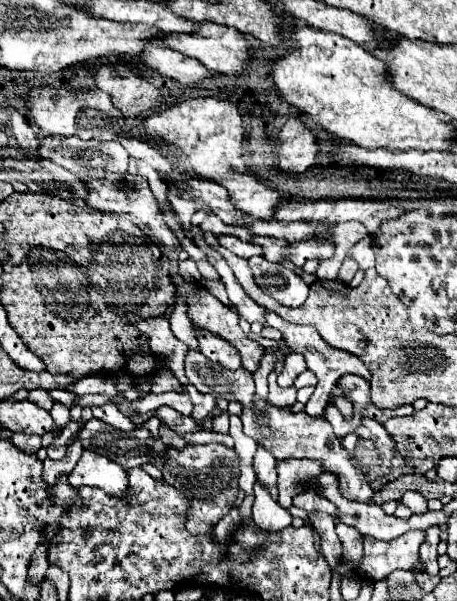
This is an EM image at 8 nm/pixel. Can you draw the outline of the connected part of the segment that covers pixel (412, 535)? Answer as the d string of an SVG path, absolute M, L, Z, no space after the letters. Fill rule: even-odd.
M410 530L390 542L364 536L364 556L354 570L362 580L384 580L394 570L408 570L418 562L418 546L424 540L422 530Z

